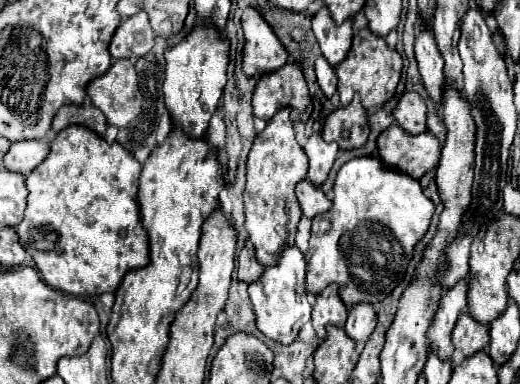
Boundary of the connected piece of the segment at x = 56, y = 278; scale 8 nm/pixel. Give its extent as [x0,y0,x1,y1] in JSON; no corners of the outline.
[17,126,149,296]

